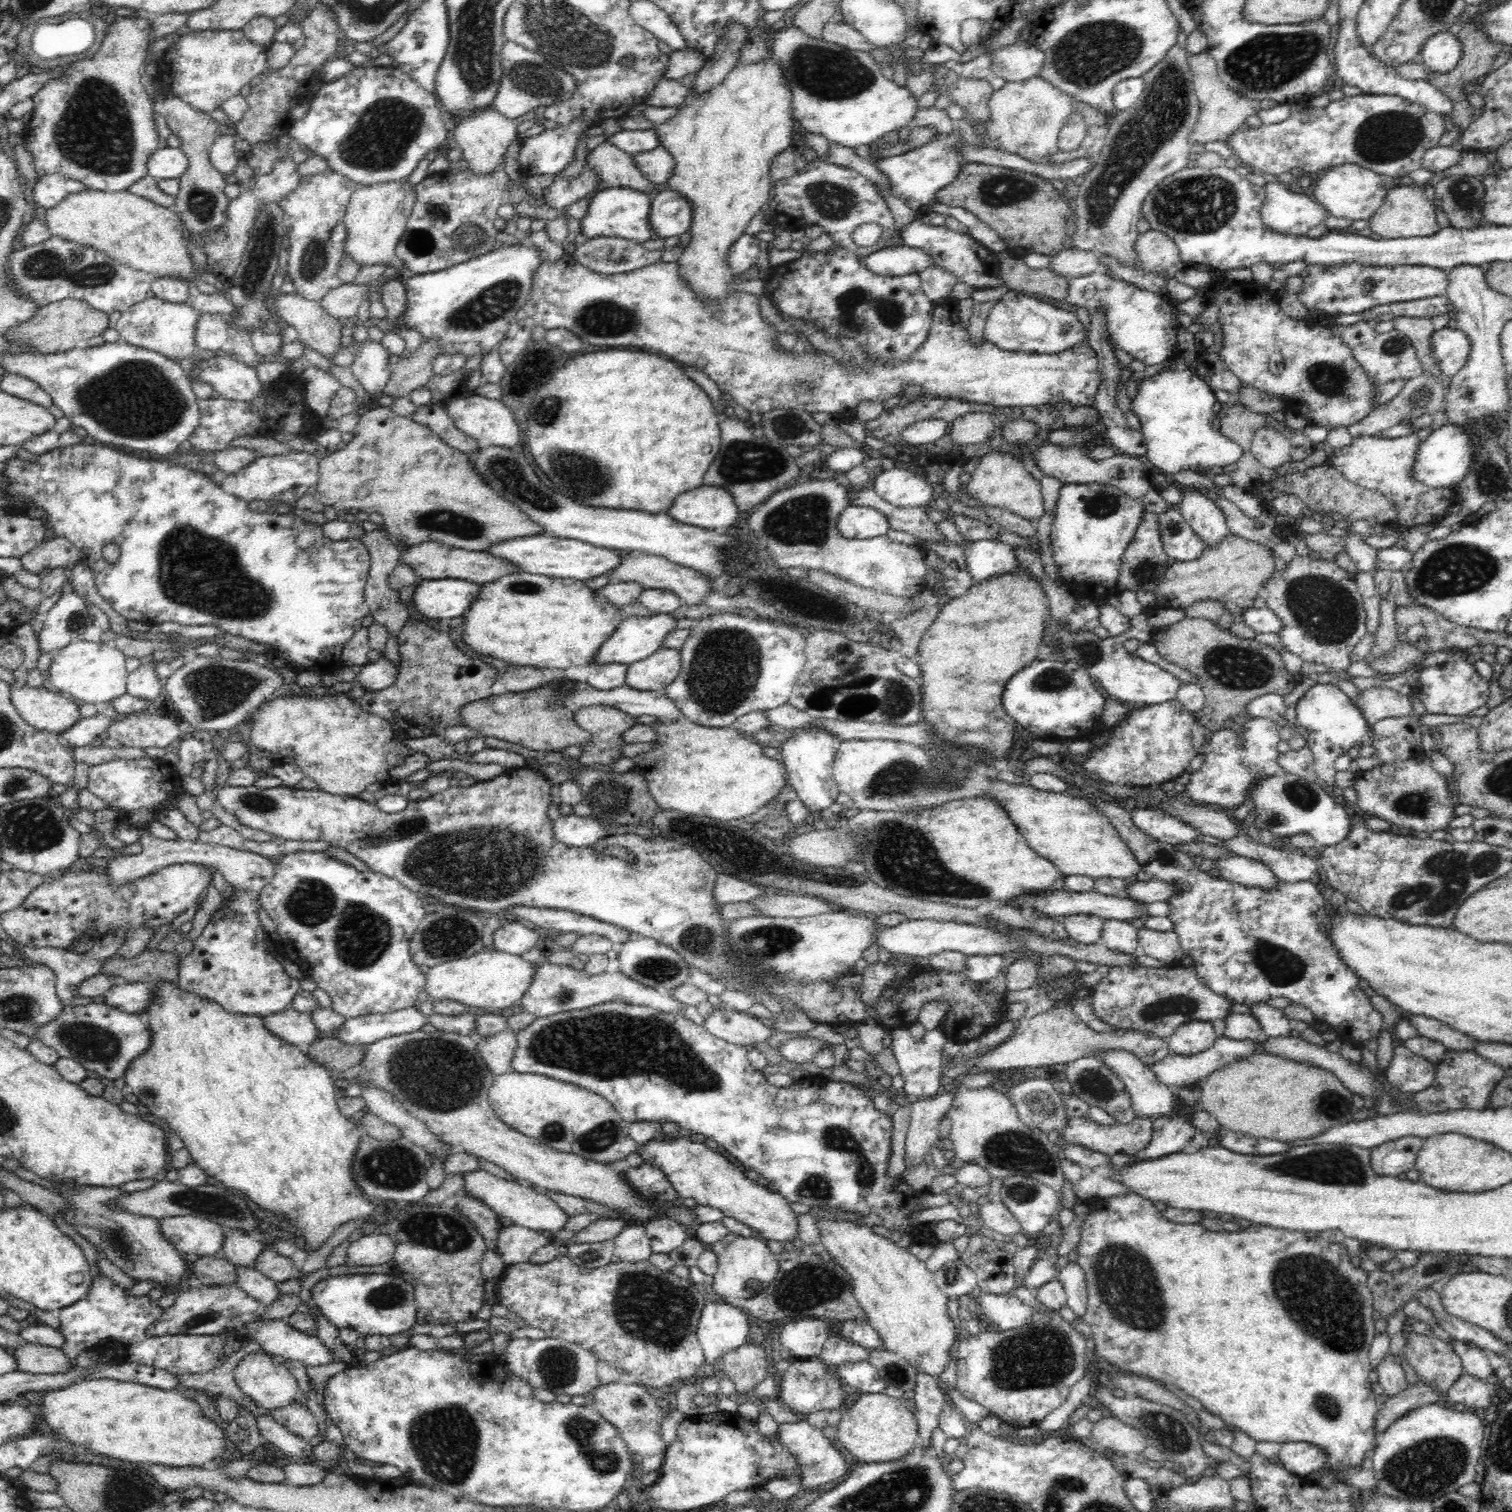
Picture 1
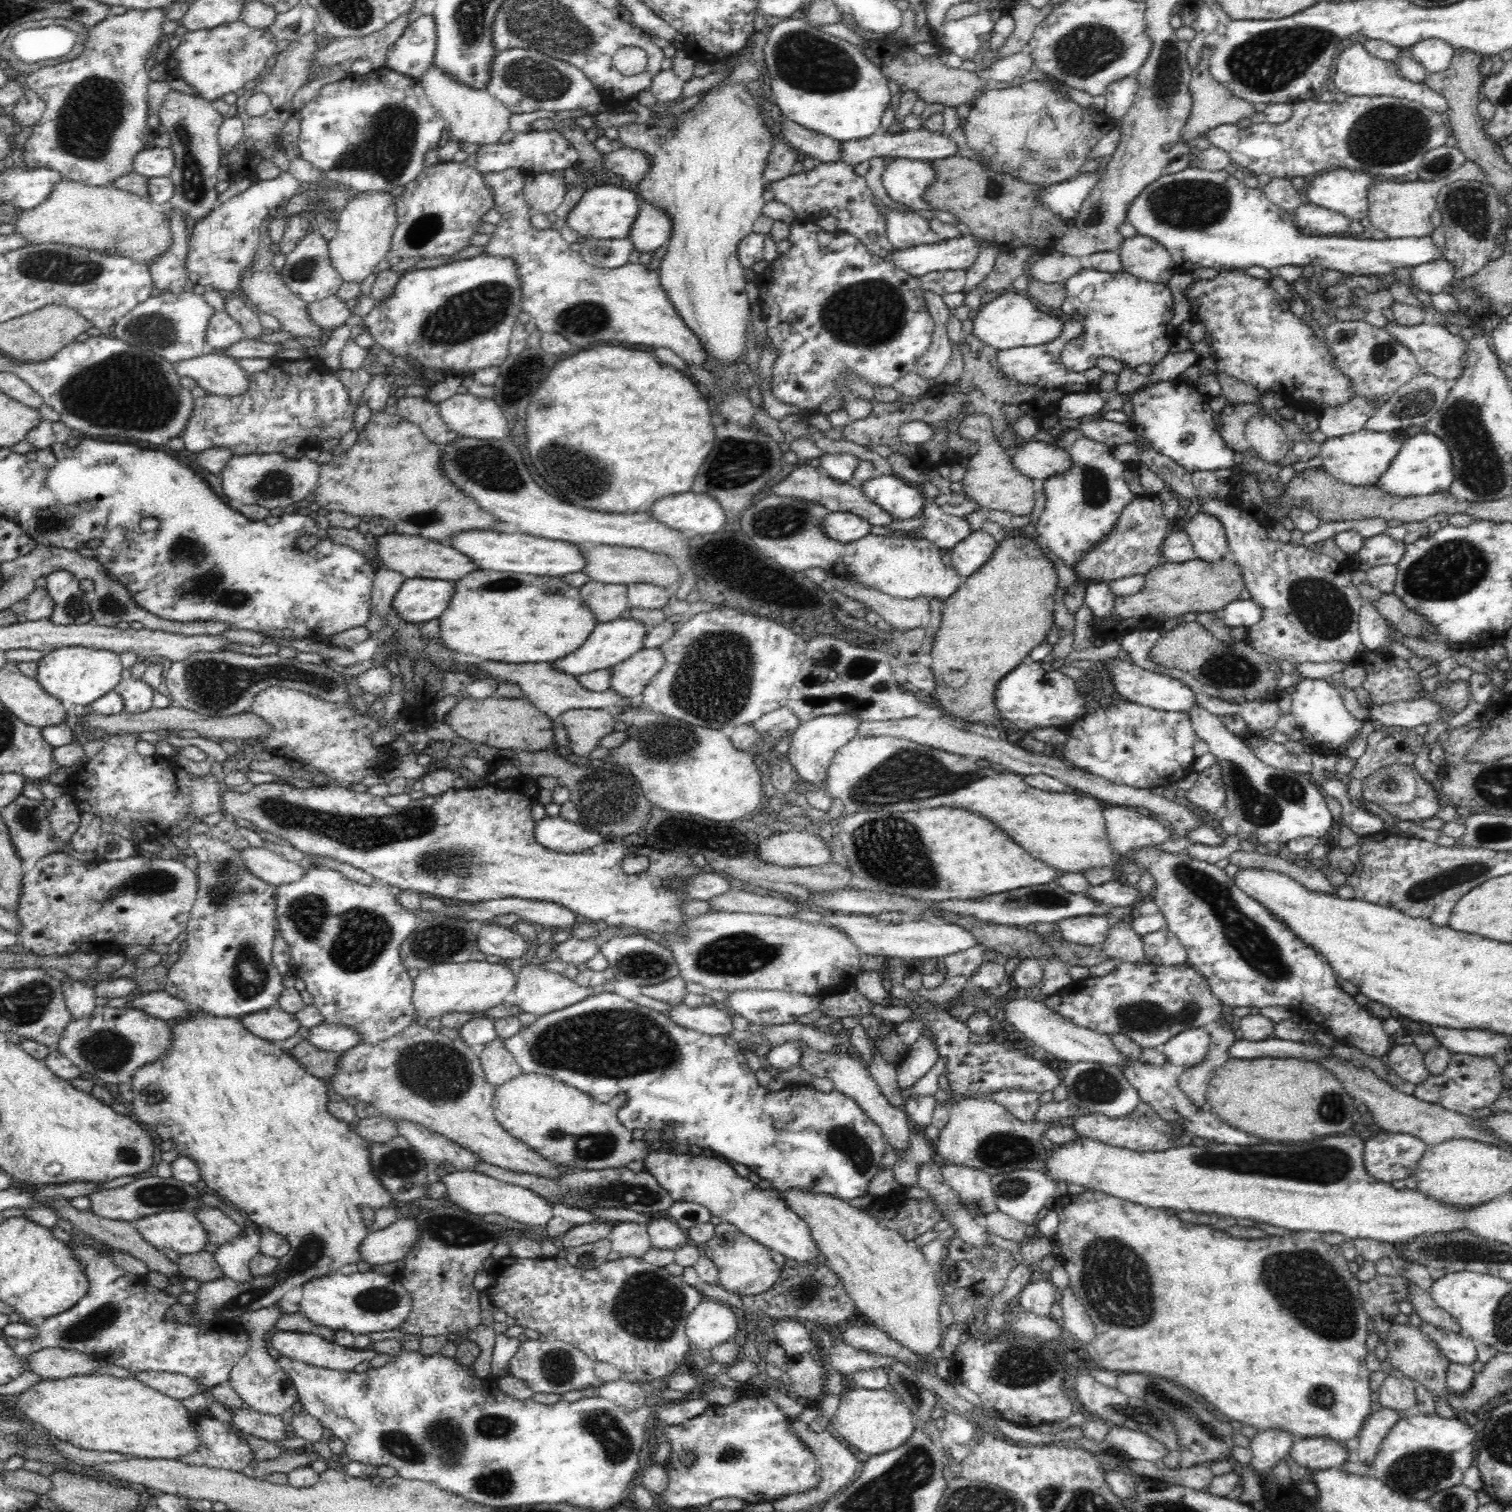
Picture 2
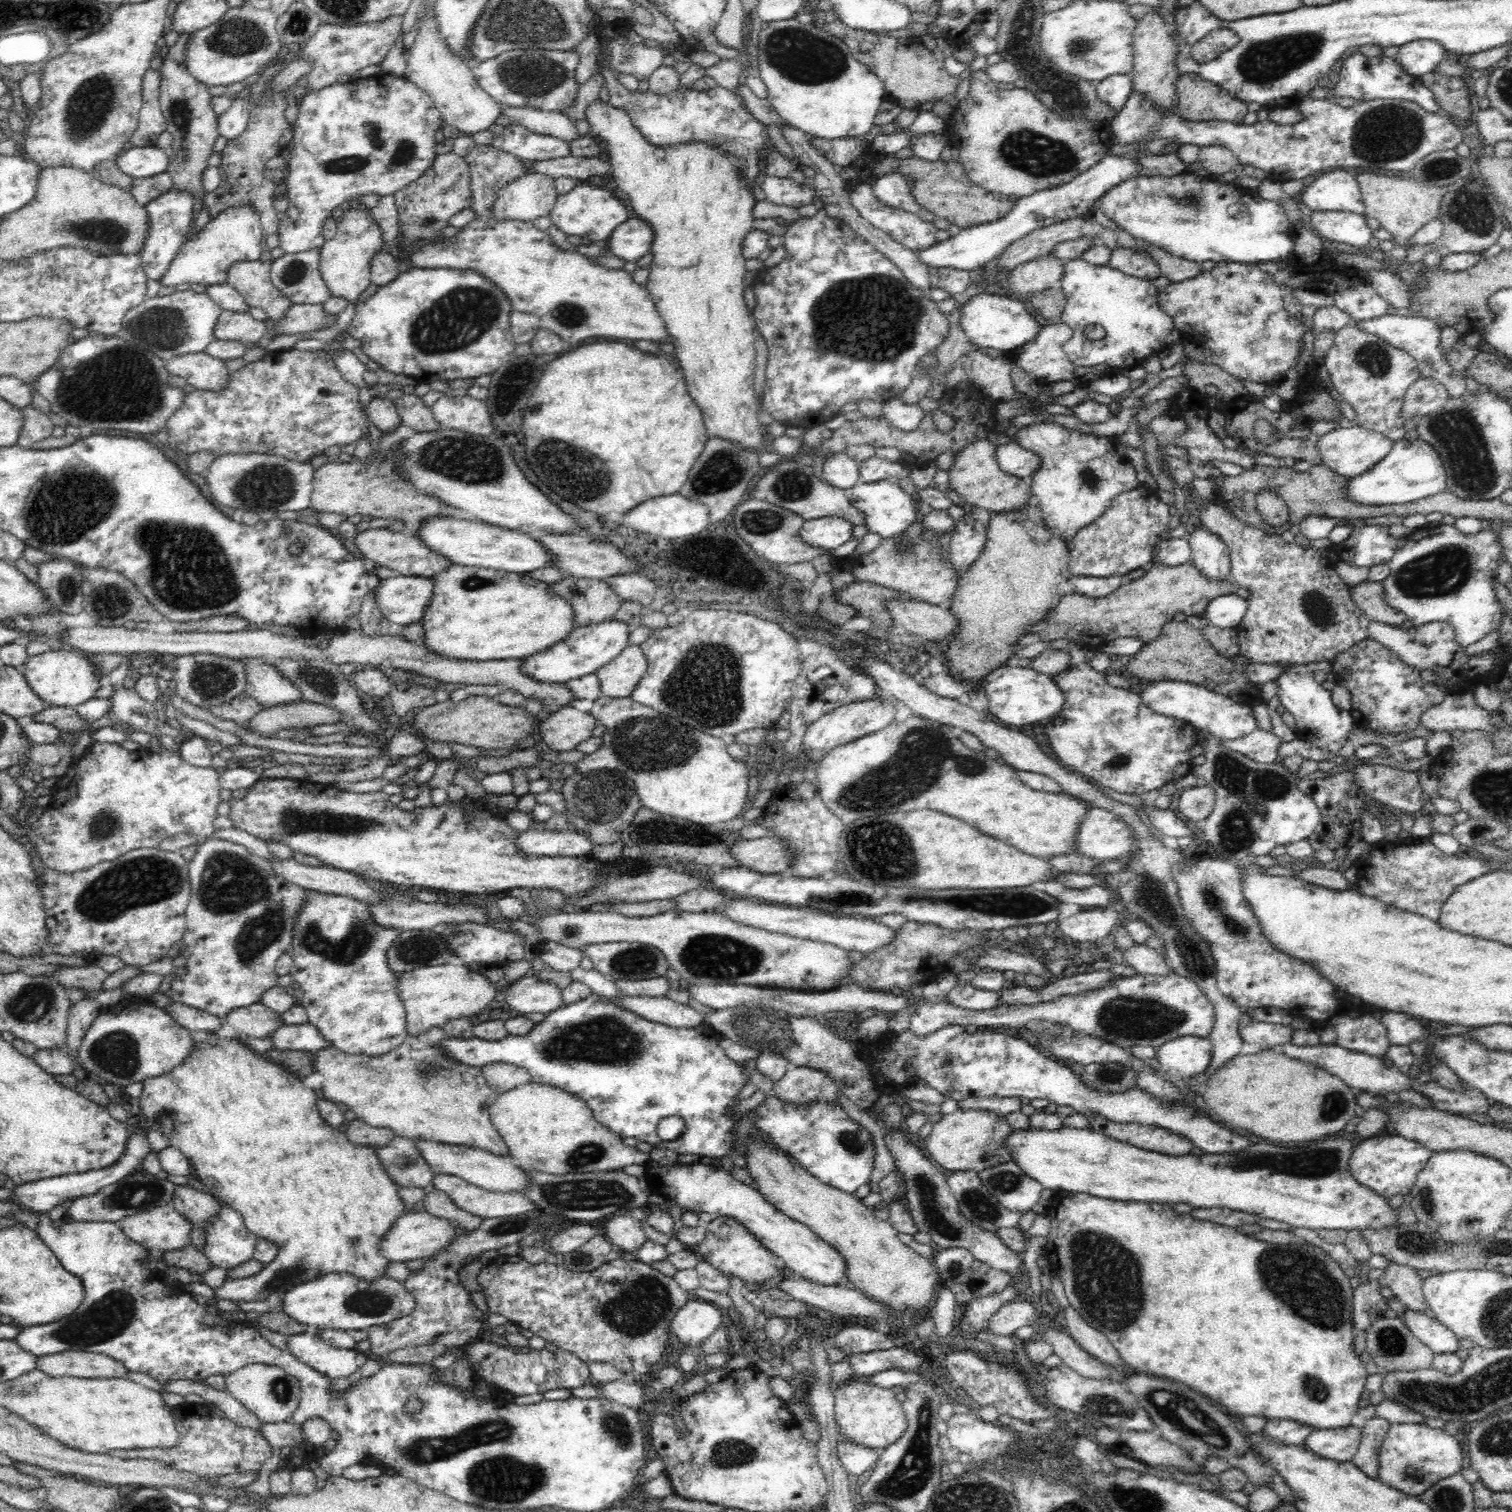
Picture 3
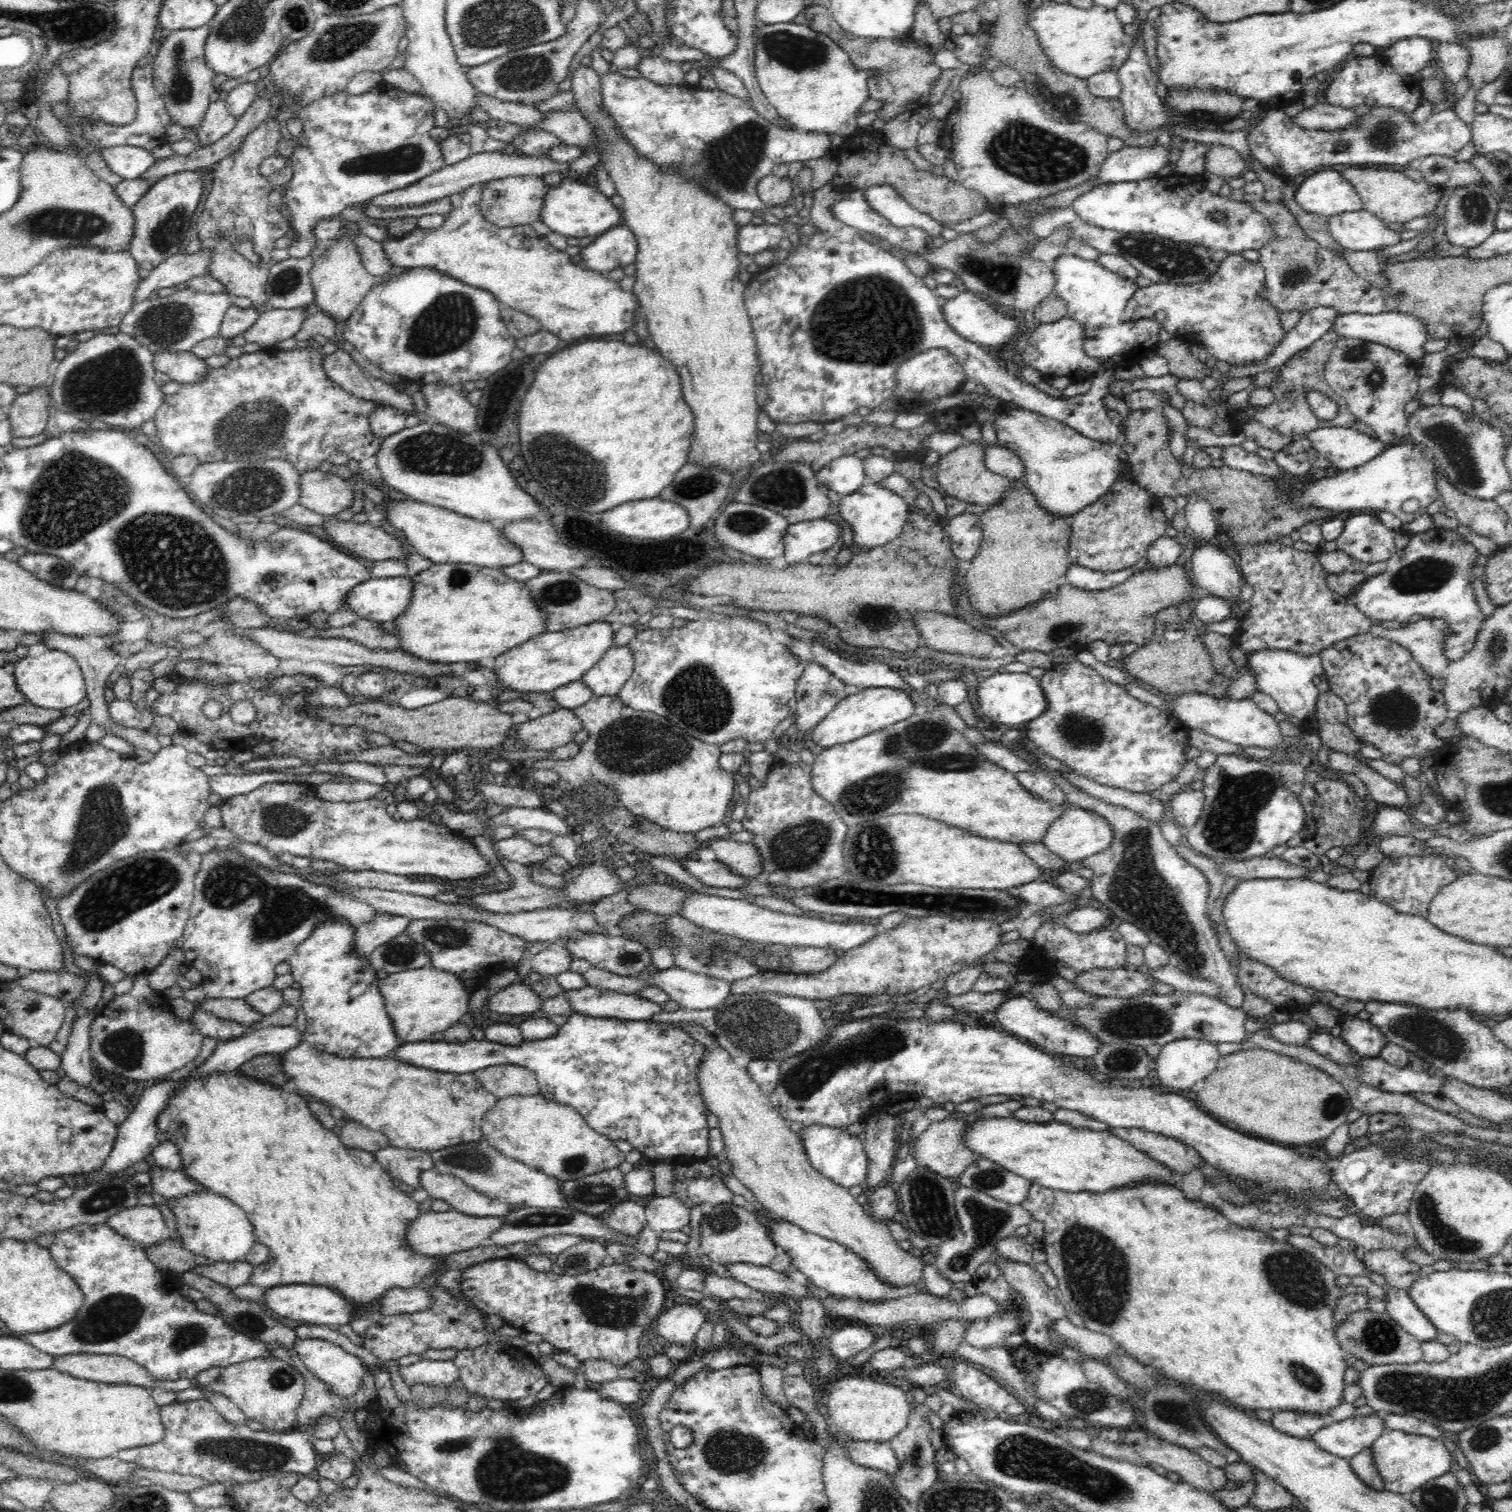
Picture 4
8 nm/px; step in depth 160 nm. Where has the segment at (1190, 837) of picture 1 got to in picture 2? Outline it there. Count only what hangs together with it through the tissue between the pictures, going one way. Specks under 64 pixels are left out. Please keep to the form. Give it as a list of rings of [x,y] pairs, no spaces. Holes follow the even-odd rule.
[[[1104,804],[1103,815],[1109,845],[1123,858],[1132,848],[1149,848],[1166,842],[1174,833],[1173,827],[1164,827],[1139,809]]]

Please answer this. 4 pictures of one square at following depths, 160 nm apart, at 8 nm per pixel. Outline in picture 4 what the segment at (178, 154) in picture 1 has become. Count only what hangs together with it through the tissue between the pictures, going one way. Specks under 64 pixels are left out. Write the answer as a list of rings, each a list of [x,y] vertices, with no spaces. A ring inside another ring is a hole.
[[[122,145],[100,151],[110,171],[125,180],[140,178],[150,166],[154,166],[154,162],[158,162],[158,159],[152,157],[150,150],[140,147]]]

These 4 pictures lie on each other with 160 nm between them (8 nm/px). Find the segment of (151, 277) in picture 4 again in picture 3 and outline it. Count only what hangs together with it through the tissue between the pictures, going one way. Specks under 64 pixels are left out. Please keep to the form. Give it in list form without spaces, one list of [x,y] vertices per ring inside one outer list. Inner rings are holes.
[[[252,205],[236,209],[224,210],[212,218],[206,228],[195,232],[192,240],[188,240],[169,269],[162,275],[159,282],[162,286],[178,286],[178,284],[222,284],[226,283],[227,270],[234,262],[258,260],[265,251],[263,228],[258,211]]]

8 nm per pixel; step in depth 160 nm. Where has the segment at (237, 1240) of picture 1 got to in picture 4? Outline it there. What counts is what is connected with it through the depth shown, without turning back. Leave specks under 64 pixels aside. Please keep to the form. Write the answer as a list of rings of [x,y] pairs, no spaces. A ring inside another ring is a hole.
[[[150,1154],[143,1161],[147,1162],[152,1169],[149,1173],[154,1193],[158,1193],[167,1200],[178,1200],[182,1196],[190,1196],[202,1189],[182,1170],[161,1168]]]

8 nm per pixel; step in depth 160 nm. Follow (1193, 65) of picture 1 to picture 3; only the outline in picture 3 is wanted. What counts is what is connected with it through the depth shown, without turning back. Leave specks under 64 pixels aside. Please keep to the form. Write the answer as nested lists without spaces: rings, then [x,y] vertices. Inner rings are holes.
[[[1219,28],[1210,32],[1192,46],[1192,56],[1196,62],[1207,63],[1222,52],[1229,51],[1240,42],[1236,32],[1228,28]],[[1180,75],[1175,82],[1175,91],[1178,114],[1192,122],[1219,120],[1239,123],[1248,113],[1248,103],[1198,75]]]

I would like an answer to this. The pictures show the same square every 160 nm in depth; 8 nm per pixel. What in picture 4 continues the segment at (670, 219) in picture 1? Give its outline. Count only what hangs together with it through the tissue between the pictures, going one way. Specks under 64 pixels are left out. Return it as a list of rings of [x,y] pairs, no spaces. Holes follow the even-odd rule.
[[[624,224],[610,228],[596,237],[588,246],[580,249],[584,268],[606,274],[615,268],[624,268],[635,261],[638,243]]]

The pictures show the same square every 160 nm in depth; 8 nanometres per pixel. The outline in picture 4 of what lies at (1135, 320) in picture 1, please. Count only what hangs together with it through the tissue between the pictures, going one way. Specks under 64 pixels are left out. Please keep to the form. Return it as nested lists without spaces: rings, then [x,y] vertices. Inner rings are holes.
[[[1076,255],[1059,256],[1052,264],[1052,269],[1056,279],[1055,293],[1067,303],[1067,316],[1084,325],[1084,351],[1090,357],[1100,359],[1100,362],[1110,361],[1116,367],[1128,368],[1155,352],[1161,324],[1155,319],[1130,322],[1123,317],[1128,300],[1138,288],[1136,281],[1106,270],[1097,261],[1082,260]]]

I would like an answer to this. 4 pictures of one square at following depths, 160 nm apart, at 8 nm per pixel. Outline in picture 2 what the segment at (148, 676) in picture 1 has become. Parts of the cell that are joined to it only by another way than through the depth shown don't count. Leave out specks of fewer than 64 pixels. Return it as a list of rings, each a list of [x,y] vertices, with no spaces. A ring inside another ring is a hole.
[[[129,678],[121,681],[114,691],[122,697],[126,714],[141,714],[152,709],[152,697],[154,689],[141,679]]]

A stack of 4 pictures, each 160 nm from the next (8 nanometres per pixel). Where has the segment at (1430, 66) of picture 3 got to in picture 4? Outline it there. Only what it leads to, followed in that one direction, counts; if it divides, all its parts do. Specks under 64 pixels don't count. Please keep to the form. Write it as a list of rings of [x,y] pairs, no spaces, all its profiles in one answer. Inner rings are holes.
[[[1422,37],[1403,38],[1385,48],[1384,57],[1398,74],[1416,74],[1432,59],[1431,41]]]

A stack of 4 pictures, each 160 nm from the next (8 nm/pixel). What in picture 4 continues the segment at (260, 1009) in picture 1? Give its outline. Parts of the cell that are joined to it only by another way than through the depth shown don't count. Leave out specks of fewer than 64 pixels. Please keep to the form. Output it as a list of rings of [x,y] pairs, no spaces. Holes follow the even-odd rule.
[[[215,847],[202,855],[194,882],[193,902],[180,946],[185,960],[202,973],[202,980],[196,987],[182,992],[182,997],[194,1006],[199,1006],[204,999],[244,999],[251,992],[272,985],[277,977],[274,967],[287,961],[298,944],[302,944],[323,920],[343,918],[348,925],[358,929],[380,913],[338,889],[334,891],[330,887],[314,884],[297,874],[262,868],[257,862],[246,860],[239,852],[227,847]]]

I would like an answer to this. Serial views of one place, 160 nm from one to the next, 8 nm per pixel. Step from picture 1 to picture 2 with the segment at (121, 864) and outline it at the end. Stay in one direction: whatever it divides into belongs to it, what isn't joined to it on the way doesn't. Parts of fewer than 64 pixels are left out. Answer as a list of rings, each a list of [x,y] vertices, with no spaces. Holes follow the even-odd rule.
[[[251,846],[242,850],[240,855],[254,875],[272,885],[288,884],[300,880],[302,874],[306,874],[306,864],[288,861],[264,847]]]

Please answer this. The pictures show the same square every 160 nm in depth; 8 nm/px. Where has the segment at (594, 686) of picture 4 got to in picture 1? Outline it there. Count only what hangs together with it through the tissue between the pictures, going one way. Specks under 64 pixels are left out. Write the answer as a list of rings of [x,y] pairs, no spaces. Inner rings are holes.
[[[662,648],[646,660],[628,665],[626,686],[638,691],[661,691],[670,686],[680,673],[680,652]]]

